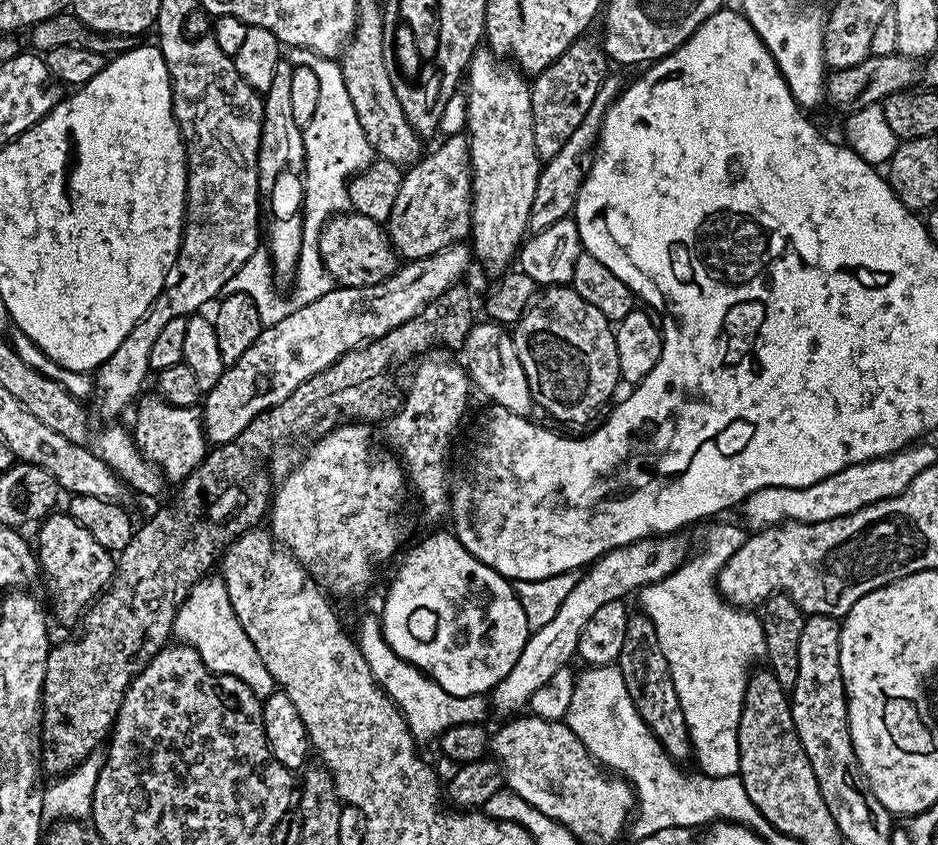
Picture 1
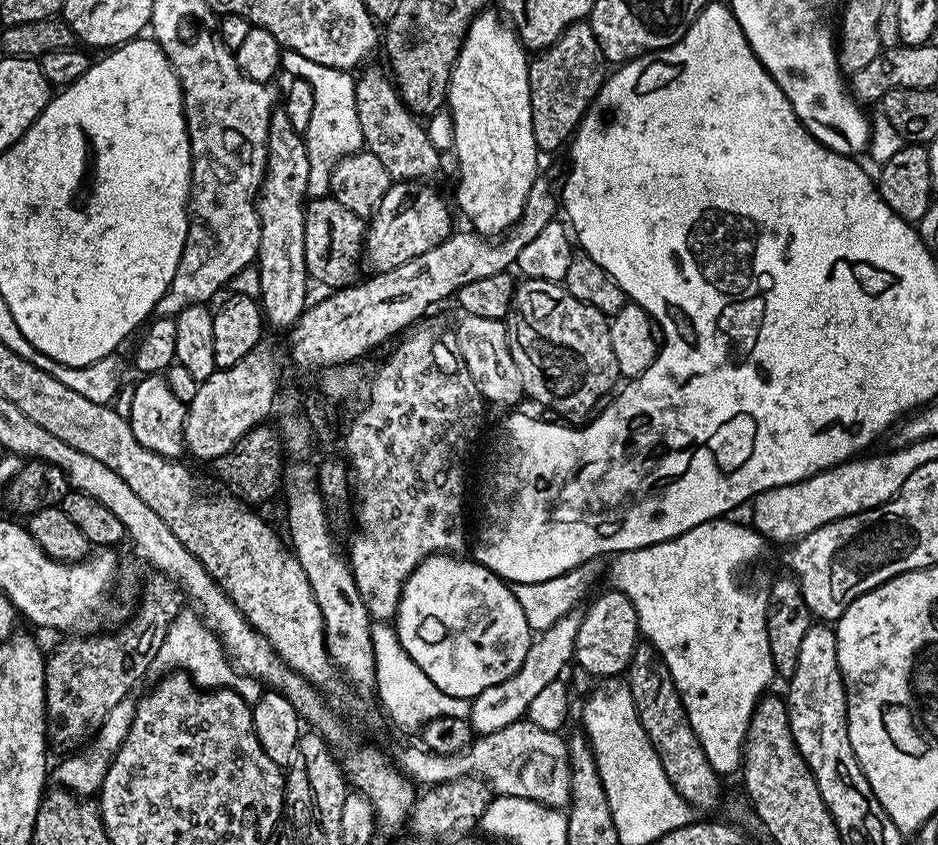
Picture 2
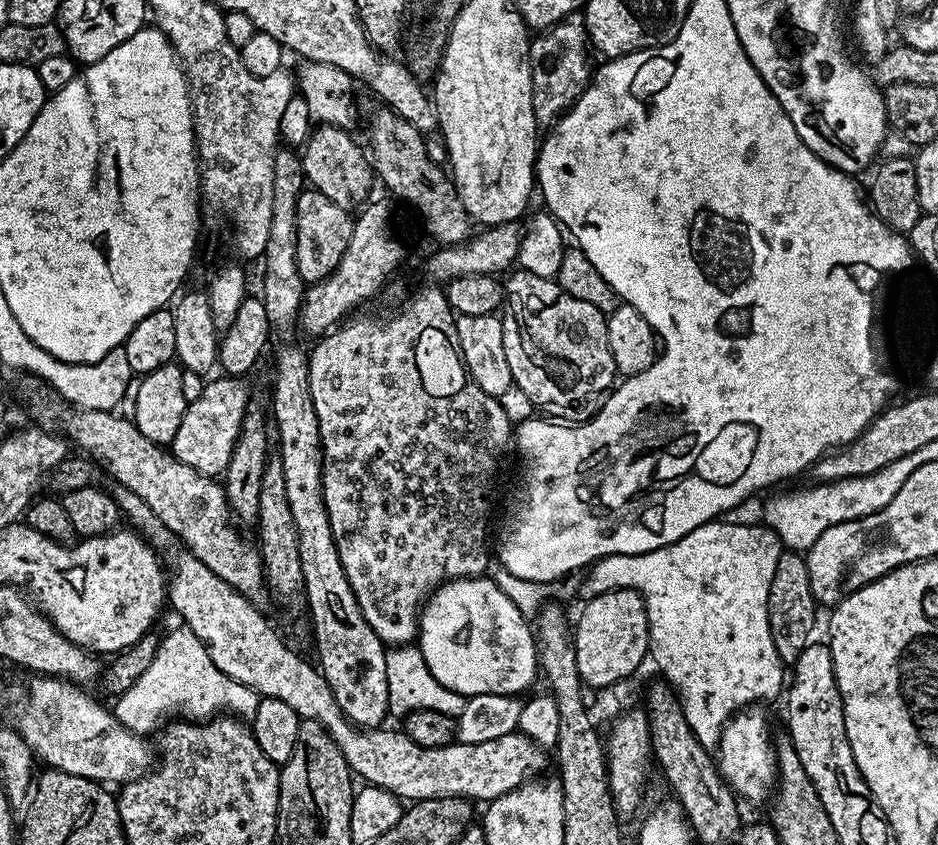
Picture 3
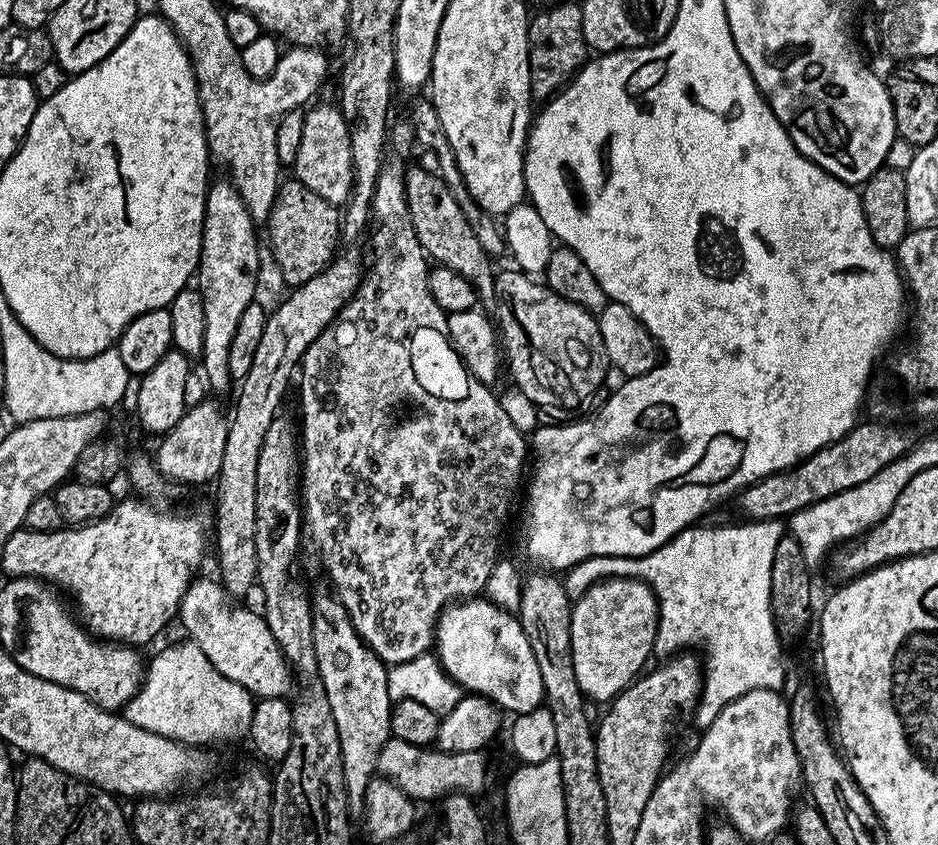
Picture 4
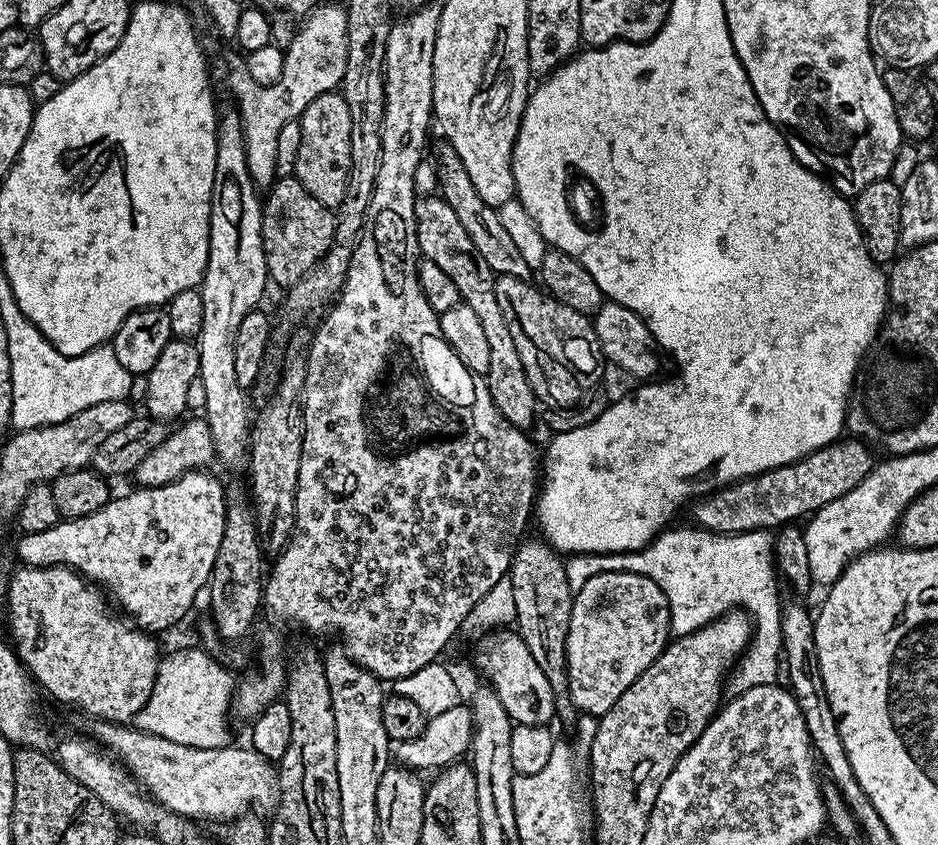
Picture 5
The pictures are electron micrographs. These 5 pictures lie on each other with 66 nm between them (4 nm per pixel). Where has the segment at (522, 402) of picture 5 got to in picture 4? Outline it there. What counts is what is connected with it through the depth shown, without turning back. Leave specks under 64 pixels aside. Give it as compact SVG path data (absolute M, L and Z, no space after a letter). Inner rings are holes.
M412 166L405 171L404 189L414 234L424 247L425 253L439 267L454 270L454 274L462 274L462 278L466 278L466 282L472 284L481 305L495 305L497 299L493 261L486 254L486 250L478 246L478 238L474 238L470 222L466 222L462 206L458 206L454 194L450 194L450 186L446 186L446 182L438 174Z

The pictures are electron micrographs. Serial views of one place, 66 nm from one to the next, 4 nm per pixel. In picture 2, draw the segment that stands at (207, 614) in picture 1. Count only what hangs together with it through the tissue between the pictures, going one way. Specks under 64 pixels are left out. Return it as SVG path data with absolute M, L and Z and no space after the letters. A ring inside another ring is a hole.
M182 610L178 618L170 626L166 634L166 642L162 642L162 650L158 650L158 658L154 658L152 672L167 674L173 670L183 670L192 677L193 683L204 690L215 690L227 687L237 691L248 703L255 703L264 691L260 681L252 676L241 674L234 667L220 643L219 636L204 623L203 619L195 611Z

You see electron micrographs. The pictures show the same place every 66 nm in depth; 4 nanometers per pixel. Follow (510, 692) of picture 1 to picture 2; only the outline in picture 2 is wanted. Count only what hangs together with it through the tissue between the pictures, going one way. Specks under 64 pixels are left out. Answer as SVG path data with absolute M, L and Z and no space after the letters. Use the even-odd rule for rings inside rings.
M573 610L558 618L553 625L533 639L522 666L510 679L498 682L498 686L490 686L487 690L482 690L482 694L472 697L467 721L471 724L473 733L482 736L494 734L494 730L503 730L505 726L523 719L527 715L531 699L550 682L565 675L564 667L568 663L571 665L576 655L580 617L581 613Z

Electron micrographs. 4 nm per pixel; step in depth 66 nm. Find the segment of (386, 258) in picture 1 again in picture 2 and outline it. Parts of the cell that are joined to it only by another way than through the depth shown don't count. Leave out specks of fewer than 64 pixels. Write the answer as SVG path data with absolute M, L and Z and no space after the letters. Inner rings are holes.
M316 198L307 205L304 213L306 226L306 270L313 281L325 284L328 290L347 288L357 279L356 267L362 264L362 253L366 248L366 220L365 217L354 214L354 210L346 210L342 202L334 198Z

